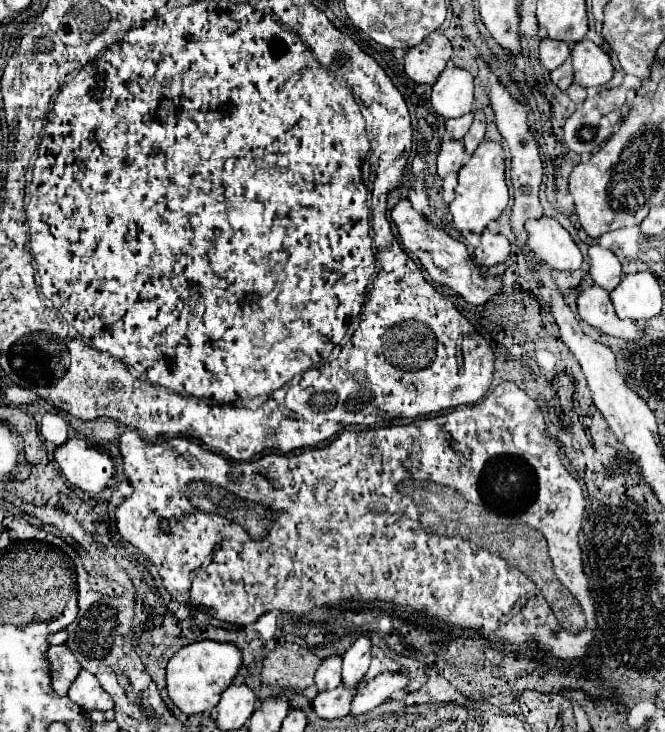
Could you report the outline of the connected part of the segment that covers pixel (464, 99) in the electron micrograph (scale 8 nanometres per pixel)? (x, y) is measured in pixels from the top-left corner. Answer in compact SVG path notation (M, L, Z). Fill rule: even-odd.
M444 68L432 86L432 106L444 118L458 118L472 110L474 78L464 68Z

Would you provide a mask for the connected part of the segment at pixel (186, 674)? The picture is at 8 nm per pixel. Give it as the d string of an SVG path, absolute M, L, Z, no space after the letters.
M200 640L180 648L168 662L166 668L166 690L172 702L184 714L200 714L212 710L220 694L232 684L238 668L242 666L242 652L234 642L216 642L216 640Z

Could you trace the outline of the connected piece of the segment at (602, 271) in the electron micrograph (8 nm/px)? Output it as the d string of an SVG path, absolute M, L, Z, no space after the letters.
M594 244L590 246L588 256L590 256L590 276L594 278L594 282L604 290L614 290L622 282L622 264L616 258L616 254Z

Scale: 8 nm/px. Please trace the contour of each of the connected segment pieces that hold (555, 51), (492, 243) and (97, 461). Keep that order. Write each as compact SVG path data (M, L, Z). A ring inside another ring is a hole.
M544 38L540 42L540 62L548 70L556 70L558 66L562 66L568 56L570 56L570 48L566 42L556 42L550 38Z
M488 228L482 232L480 246L474 250L474 260L478 266L496 266L504 262L510 254L510 242L502 234L492 234Z
M70 438L54 452L56 464L72 486L84 492L100 492L114 482L114 460L108 450L80 438Z

